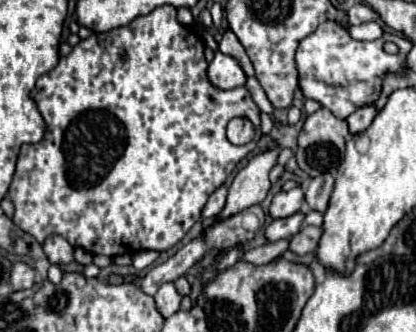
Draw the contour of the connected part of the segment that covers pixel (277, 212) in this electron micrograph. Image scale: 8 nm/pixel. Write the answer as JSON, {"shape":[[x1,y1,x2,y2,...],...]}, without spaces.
{"shape":[[294,188,294,190,288,190,288,192,282,190,272,198,270,216,272,218,288,218,288,216,300,212,302,204,304,204,302,188]]}

